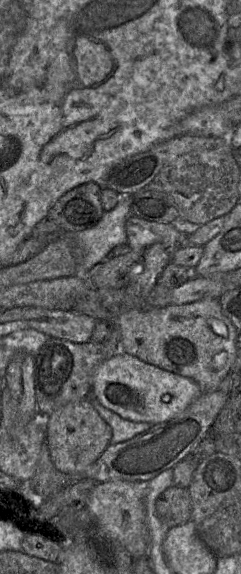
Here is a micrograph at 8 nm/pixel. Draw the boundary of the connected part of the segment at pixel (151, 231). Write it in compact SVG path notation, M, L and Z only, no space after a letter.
M131 216L125 227L127 244L131 250L144 251L156 243L189 245L189 235L179 230L174 223L158 223Z

